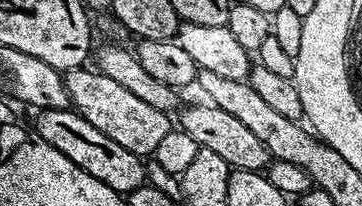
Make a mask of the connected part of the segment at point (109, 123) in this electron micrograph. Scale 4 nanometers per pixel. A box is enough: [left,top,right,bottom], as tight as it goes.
[63,66,173,157]

